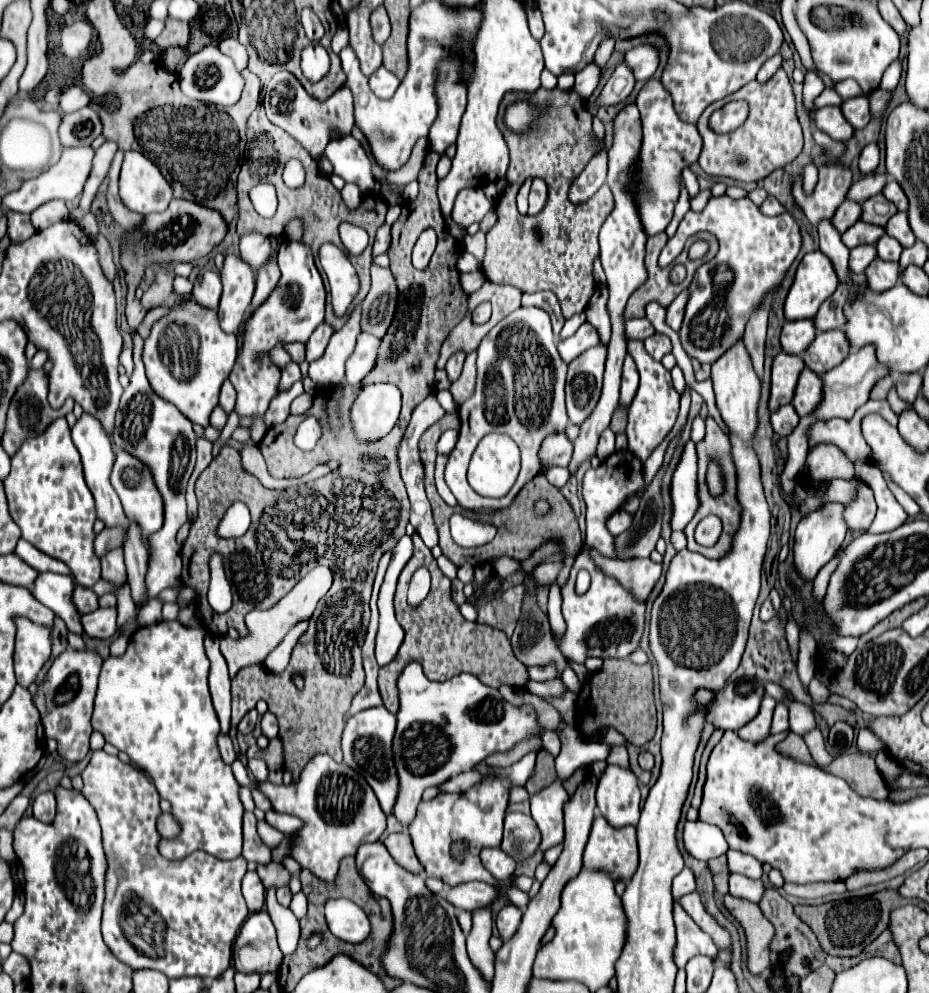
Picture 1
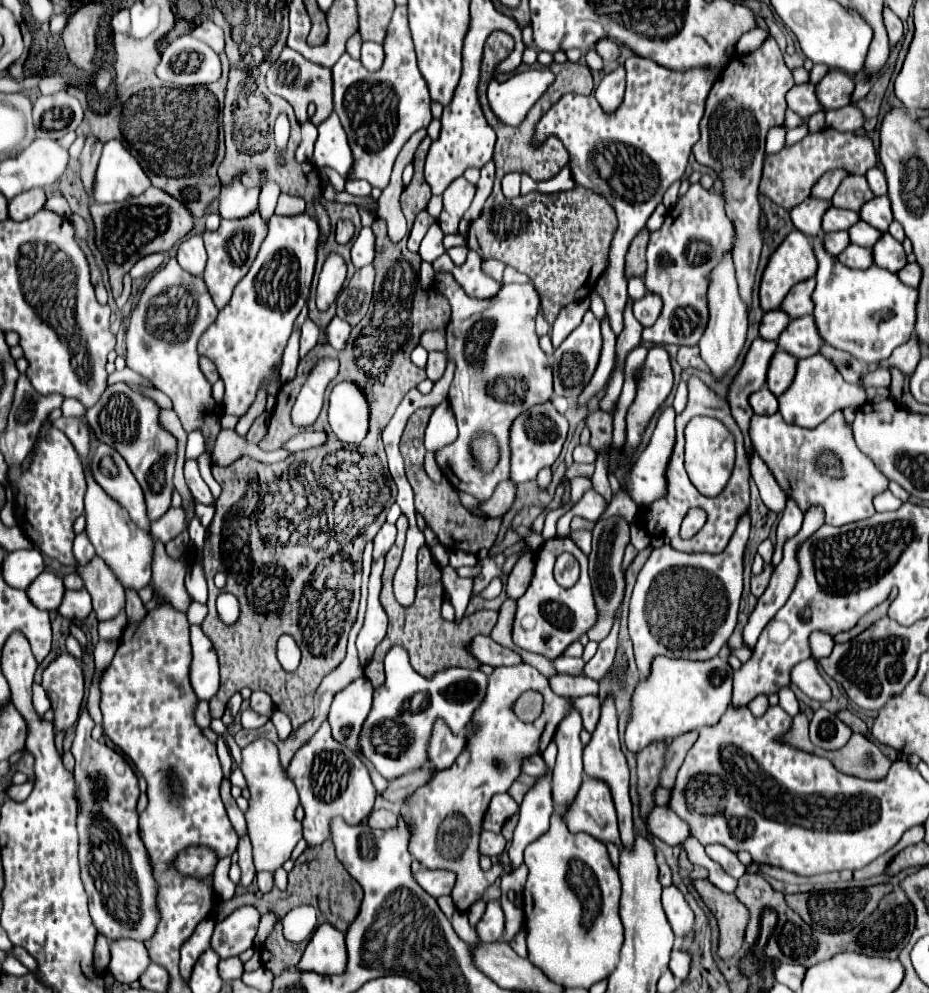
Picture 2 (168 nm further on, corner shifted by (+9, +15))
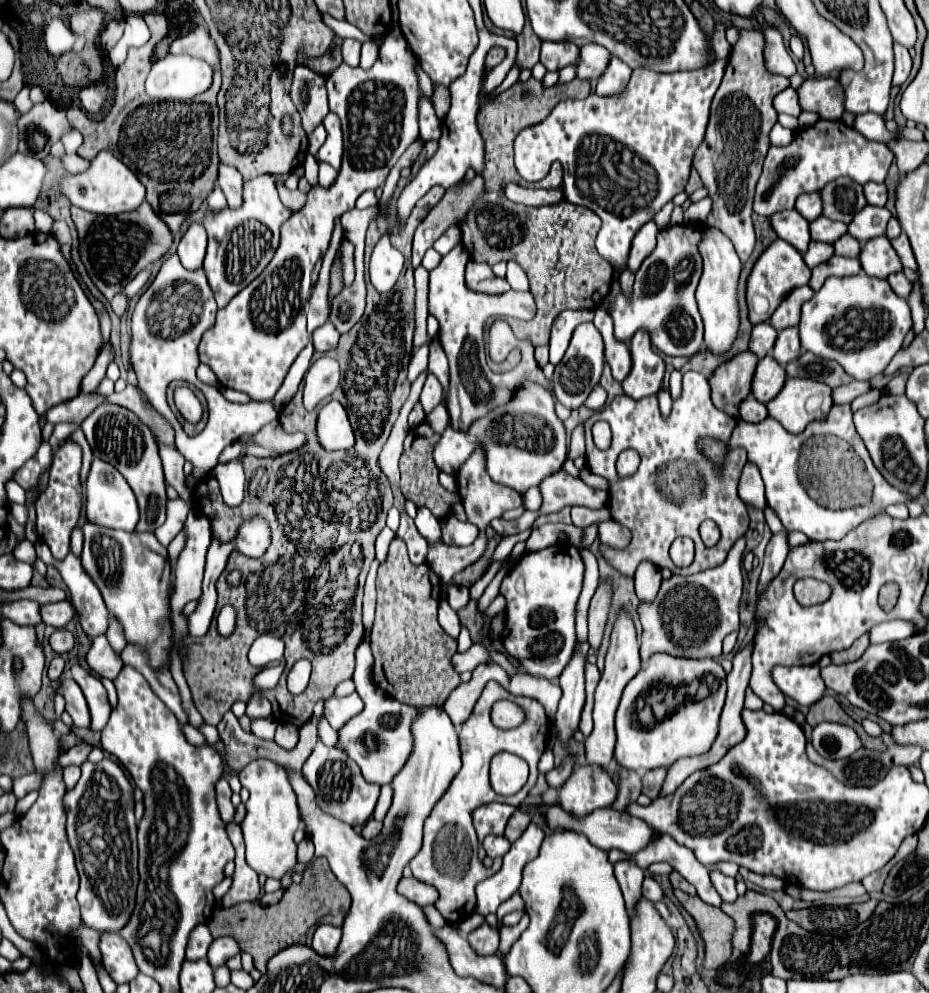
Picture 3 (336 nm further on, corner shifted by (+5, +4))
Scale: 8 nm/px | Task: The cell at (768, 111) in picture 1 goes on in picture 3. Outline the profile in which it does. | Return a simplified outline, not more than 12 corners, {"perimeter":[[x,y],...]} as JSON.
{"perimeter":[[759,30],[741,32],[693,158],[707,224],[755,250],[751,204],[777,122]]}

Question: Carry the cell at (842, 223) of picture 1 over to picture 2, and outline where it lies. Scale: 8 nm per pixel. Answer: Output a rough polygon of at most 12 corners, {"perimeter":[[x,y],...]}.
{"perimeter":[[809,197],[789,209],[795,229],[807,237],[821,231],[829,201]]}

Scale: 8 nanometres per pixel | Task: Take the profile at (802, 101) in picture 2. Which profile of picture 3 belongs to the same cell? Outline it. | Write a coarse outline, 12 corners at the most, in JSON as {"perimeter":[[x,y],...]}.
{"perimeter":[[797,90],[777,94],[773,106],[781,114],[795,118],[801,114]]}

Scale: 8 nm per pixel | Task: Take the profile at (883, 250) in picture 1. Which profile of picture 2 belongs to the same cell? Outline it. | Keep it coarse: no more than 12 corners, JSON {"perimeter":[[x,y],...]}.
{"perimeter":[[865,221],[851,225],[851,243],[871,249],[879,231],[871,229]]}

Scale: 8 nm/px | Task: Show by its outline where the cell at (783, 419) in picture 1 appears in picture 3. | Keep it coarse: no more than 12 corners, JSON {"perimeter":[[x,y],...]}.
{"perimeter":[[753,396],[739,406],[739,418],[761,422],[769,416],[767,406]]}

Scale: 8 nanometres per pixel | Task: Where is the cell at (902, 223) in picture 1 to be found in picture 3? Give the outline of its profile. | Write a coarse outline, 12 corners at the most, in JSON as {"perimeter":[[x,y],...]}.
{"perimeter":[[865,206],[849,224],[859,242],[885,236],[891,212]]}

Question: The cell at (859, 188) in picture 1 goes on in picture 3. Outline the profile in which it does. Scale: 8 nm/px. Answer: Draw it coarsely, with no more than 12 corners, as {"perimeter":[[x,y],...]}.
{"perimeter":[[819,192],[801,194],[797,212],[809,222],[823,214]]}

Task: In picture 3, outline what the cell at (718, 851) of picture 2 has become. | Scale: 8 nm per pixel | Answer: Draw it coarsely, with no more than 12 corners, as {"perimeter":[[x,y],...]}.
{"perimeter":[[711,870],[711,882],[723,902],[735,902],[735,878]]}

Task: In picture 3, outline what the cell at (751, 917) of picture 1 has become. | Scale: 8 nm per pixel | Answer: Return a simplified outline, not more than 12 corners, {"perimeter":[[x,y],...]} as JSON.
{"perimeter":[[681,890],[675,896],[697,920],[705,968],[725,966],[735,922],[721,908]]}

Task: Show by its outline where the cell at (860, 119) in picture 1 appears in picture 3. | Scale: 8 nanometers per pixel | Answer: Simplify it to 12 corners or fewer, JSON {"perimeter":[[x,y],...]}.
{"perimeter":[[809,78],[799,90],[803,110],[841,120],[837,78]]}

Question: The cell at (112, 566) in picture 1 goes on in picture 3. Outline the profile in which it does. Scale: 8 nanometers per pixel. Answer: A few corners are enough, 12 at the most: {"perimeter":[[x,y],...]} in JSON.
{"perimeter":[[109,620],[105,638],[117,654],[123,652],[123,628]]}

